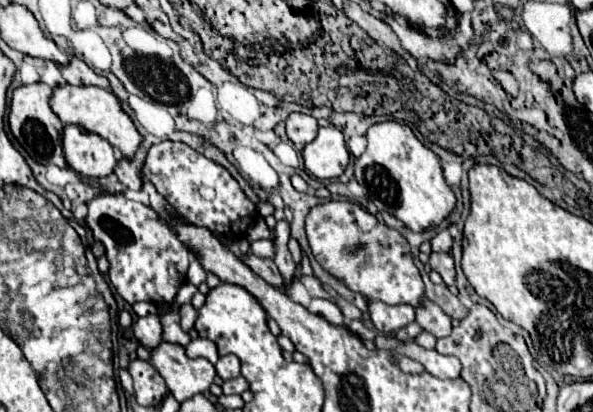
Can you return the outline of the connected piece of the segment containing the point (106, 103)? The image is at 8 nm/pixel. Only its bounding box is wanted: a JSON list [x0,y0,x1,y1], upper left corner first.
[51,84,143,160]

